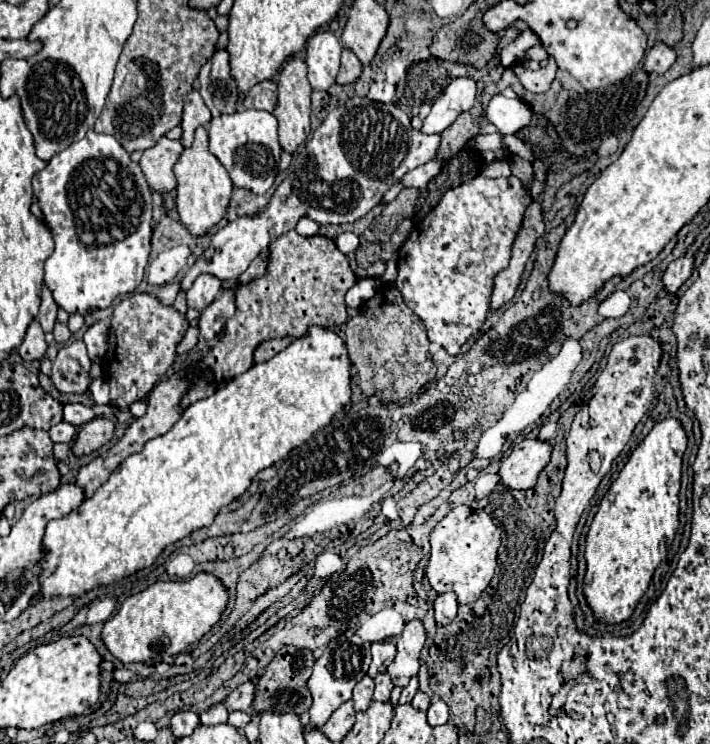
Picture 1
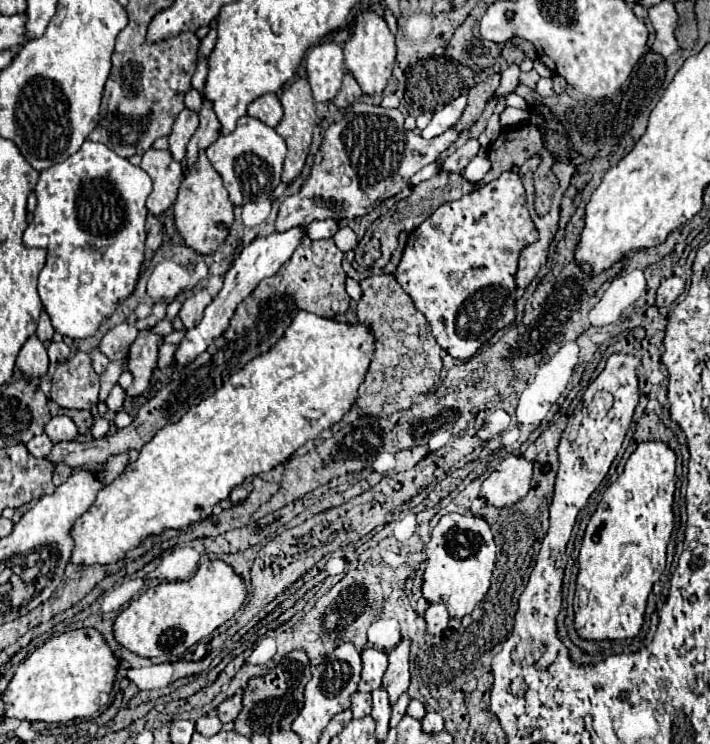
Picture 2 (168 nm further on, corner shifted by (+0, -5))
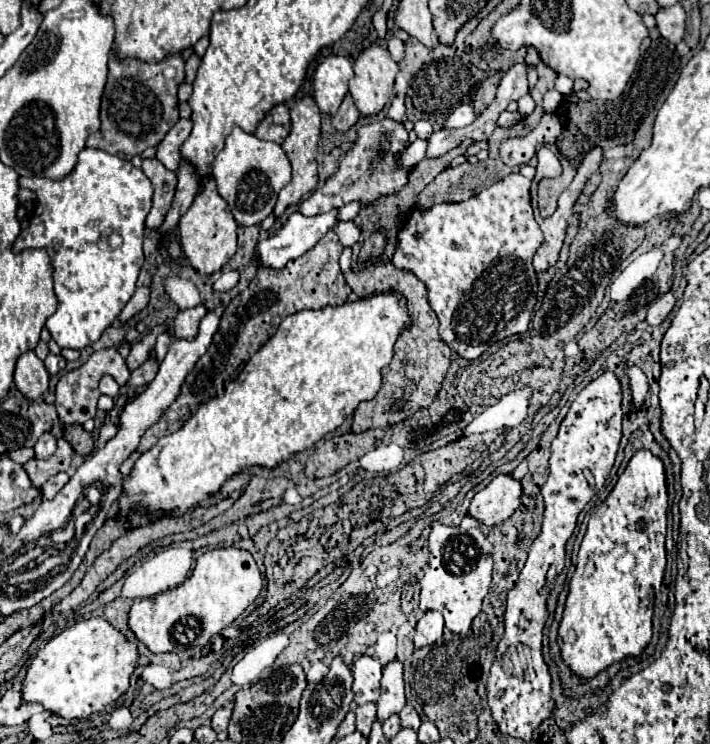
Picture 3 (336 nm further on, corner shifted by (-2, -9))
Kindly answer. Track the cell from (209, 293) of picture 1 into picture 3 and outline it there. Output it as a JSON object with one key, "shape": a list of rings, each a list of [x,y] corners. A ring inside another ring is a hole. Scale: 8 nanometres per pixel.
{"shape":[[[201,304],[201,306],[195,306],[195,308],[187,308],[187,310],[181,310],[175,318],[175,336],[177,338],[185,338],[185,340],[193,340],[197,336],[197,330],[199,330],[199,322],[201,318],[207,314],[207,308]]]}

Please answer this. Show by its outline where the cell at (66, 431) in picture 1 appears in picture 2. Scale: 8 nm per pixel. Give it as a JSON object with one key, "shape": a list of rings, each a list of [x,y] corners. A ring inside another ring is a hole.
{"shape":[[[41,434],[41,436],[35,436],[33,440],[29,440],[25,446],[29,448],[29,452],[31,452],[33,456],[43,458],[43,456],[47,456],[47,452],[53,448],[53,442],[51,442],[45,434]]]}

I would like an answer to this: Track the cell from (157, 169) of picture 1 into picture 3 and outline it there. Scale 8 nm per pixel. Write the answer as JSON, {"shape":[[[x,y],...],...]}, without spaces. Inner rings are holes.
{"shape":[[[157,158],[143,160],[141,170],[145,172],[145,176],[151,180],[151,184],[155,188],[153,208],[147,214],[145,226],[159,230],[163,220],[165,220],[165,214],[169,212],[169,208],[173,204],[173,196],[175,196],[175,188],[177,188],[177,176],[175,176],[175,172],[167,170]]]}

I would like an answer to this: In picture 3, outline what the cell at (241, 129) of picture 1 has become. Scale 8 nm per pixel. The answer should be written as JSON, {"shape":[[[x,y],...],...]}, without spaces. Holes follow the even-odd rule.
{"shape":[[[241,128],[231,132],[225,148],[215,156],[211,168],[219,194],[227,200],[237,224],[241,226],[253,226],[267,218],[273,212],[279,190],[291,180],[291,164],[281,144],[261,140]]]}

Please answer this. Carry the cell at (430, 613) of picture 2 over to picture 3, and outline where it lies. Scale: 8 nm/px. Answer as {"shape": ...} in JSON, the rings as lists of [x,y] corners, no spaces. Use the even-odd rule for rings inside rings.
{"shape":[[[429,610],[415,626],[415,648],[421,648],[421,646],[429,646],[429,644],[435,644],[441,636],[443,636],[443,614],[441,612],[433,612]]]}

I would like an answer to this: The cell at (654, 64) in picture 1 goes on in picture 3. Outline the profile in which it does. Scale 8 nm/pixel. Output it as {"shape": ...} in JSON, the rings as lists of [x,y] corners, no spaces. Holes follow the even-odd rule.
{"shape":[[[681,4],[669,6],[669,8],[659,8],[659,12],[655,14],[657,20],[657,28],[661,32],[661,36],[671,42],[671,44],[679,44],[683,40],[685,34],[685,10],[681,8]]]}

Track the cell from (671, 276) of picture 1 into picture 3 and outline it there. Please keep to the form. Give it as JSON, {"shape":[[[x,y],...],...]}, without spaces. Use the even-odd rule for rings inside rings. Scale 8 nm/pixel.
{"shape":[[[667,292],[667,294],[659,296],[659,298],[655,298],[655,300],[649,304],[649,308],[647,308],[647,322],[649,322],[651,326],[661,324],[661,322],[669,316],[669,312],[673,310],[675,302],[677,302],[677,298],[673,296],[673,292]]]}

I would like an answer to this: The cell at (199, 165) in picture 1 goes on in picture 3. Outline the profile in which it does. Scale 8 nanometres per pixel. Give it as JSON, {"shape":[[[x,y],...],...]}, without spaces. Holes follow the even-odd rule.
{"shape":[[[211,174],[197,192],[191,208],[179,220],[179,242],[185,258],[201,276],[209,276],[221,270],[237,250],[237,222],[231,214],[229,204],[219,196],[215,178]]]}

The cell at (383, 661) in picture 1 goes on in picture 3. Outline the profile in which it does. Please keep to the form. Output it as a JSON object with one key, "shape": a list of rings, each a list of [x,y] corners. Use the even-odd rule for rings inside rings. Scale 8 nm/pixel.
{"shape":[[[361,656],[353,662],[355,704],[367,704],[379,700],[381,670],[383,670],[381,662],[371,656]]]}

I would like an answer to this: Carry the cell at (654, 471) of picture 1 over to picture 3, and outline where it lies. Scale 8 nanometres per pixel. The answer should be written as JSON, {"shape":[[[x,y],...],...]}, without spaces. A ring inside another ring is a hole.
{"shape":[[[639,450],[607,500],[591,514],[559,624],[563,660],[583,680],[617,660],[639,656],[651,640],[653,586],[661,584],[665,572],[667,500],[663,462],[649,450]]]}

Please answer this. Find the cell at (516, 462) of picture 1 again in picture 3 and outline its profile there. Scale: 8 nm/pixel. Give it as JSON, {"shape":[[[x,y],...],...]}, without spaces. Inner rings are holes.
{"shape":[[[499,474],[483,490],[479,490],[473,496],[471,506],[469,506],[469,516],[477,518],[479,522],[487,526],[493,526],[493,524],[505,522],[519,506],[521,506],[521,480],[515,480],[511,474]]]}

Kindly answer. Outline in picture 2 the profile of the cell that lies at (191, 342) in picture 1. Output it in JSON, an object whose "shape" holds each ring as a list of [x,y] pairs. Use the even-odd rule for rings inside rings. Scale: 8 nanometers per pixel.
{"shape":[[[163,344],[163,346],[159,348],[157,368],[165,368],[165,366],[171,366],[171,362],[173,362],[173,354],[175,354],[175,344]]]}

